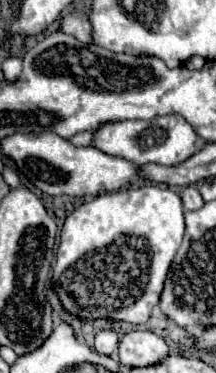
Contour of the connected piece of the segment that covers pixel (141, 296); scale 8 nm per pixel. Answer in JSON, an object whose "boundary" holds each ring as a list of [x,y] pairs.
{"boundary":[[[167,186],[123,188],[111,194],[99,194],[95,200],[75,208],[63,224],[59,254],[53,266],[53,286],[65,310],[85,320],[111,318],[131,324],[145,324],[151,308],[159,304],[159,294],[163,290],[163,282],[173,256],[181,246],[183,232],[183,202],[179,194]]]}

